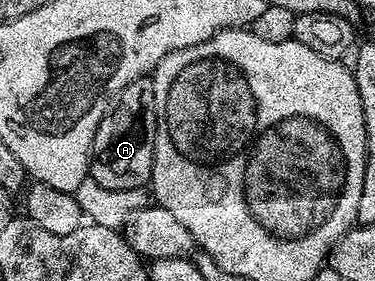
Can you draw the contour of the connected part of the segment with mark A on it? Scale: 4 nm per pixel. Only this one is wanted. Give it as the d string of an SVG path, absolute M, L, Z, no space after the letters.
M147 76L132 80L118 93L109 110L100 120L94 137L94 149L90 151L90 173L96 184L110 190L136 189L145 187L150 180L152 164L154 163L154 129L156 116L154 115L154 79Z

